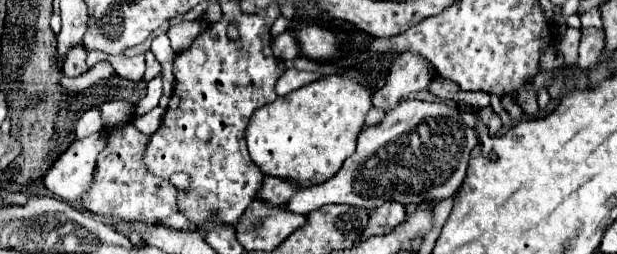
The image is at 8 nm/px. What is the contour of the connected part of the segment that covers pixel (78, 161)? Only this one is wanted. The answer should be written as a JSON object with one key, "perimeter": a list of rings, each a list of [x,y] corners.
{"perimeter":[[[98,131],[90,137],[74,141],[48,169],[44,177],[46,189],[62,201],[80,199],[92,183],[96,157],[106,147],[106,137],[108,133]]]}

